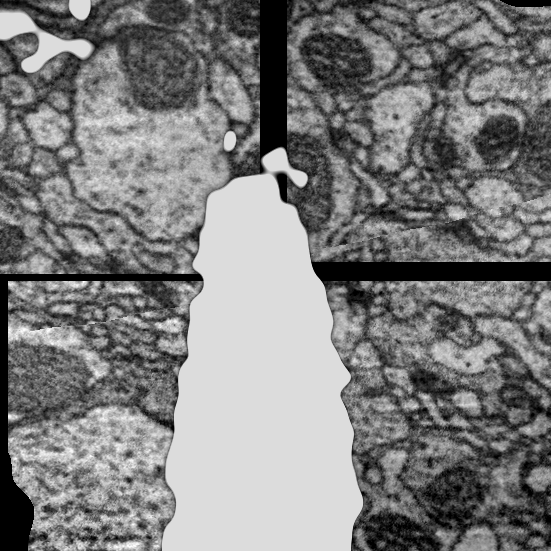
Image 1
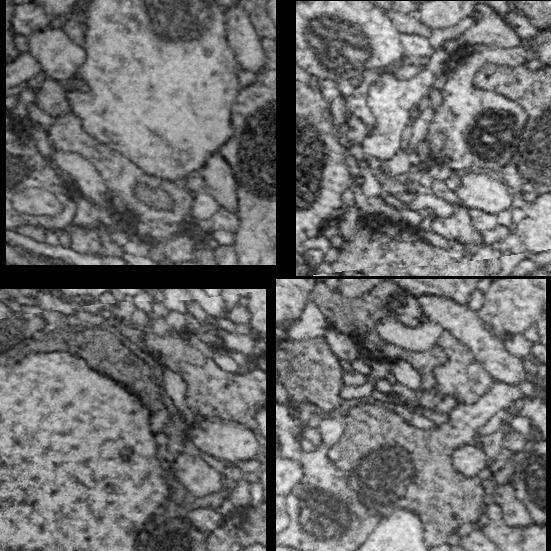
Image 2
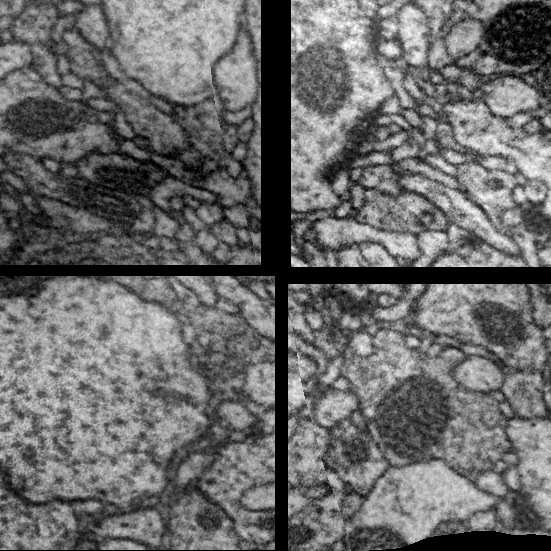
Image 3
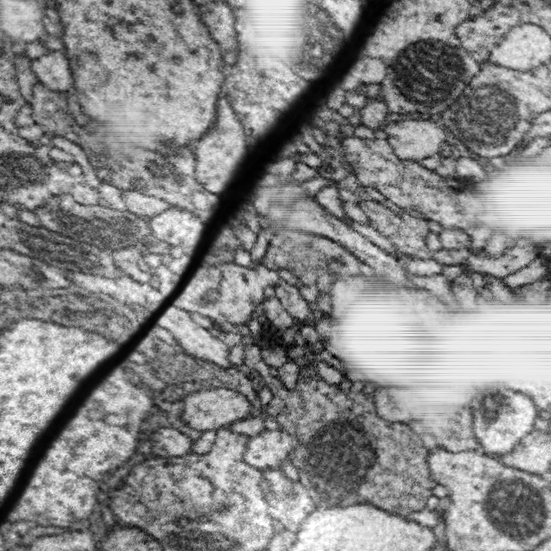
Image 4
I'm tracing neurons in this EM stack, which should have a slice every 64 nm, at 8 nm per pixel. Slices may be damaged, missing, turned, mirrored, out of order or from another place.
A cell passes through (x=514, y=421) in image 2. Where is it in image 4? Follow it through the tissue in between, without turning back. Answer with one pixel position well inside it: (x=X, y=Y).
(x=502, y=418)

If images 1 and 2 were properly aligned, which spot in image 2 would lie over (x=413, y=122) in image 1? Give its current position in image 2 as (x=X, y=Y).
(x=410, y=113)

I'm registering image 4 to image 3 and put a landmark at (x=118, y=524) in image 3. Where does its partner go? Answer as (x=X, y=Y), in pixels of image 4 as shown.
(x=48, y=547)

